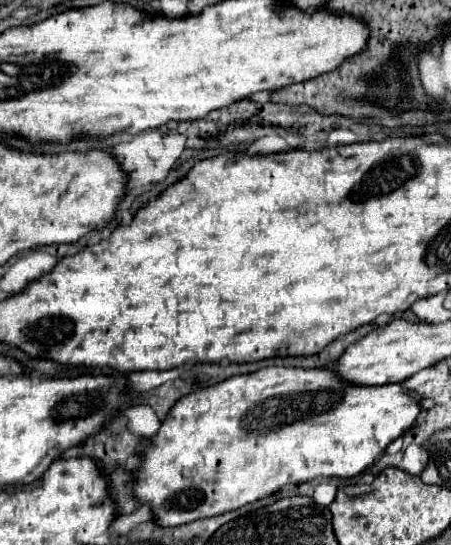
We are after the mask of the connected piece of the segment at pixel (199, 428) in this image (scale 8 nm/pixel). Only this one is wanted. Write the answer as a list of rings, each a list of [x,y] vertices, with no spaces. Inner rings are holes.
[[[271,366],[261,368],[253,374],[245,376],[233,376],[221,384],[199,388],[193,394],[181,398],[169,412],[169,416],[163,420],[159,432],[153,436],[153,446],[149,450],[143,450],[143,464],[135,472],[135,496],[139,502],[149,504],[155,510],[155,520],[161,526],[179,526],[185,522],[193,522],[197,518],[211,518],[217,514],[225,514],[231,510],[237,510],[241,506],[247,506],[251,502],[257,502],[265,496],[271,496],[279,492],[287,484],[301,484],[315,478],[353,478],[361,472],[365,472],[383,452],[385,448],[409,432],[415,426],[417,416],[423,412],[421,398],[409,396],[407,390],[401,384],[383,384],[383,386],[357,386],[347,384],[341,376],[337,376],[335,370],[327,368],[283,368],[283,366]]]

